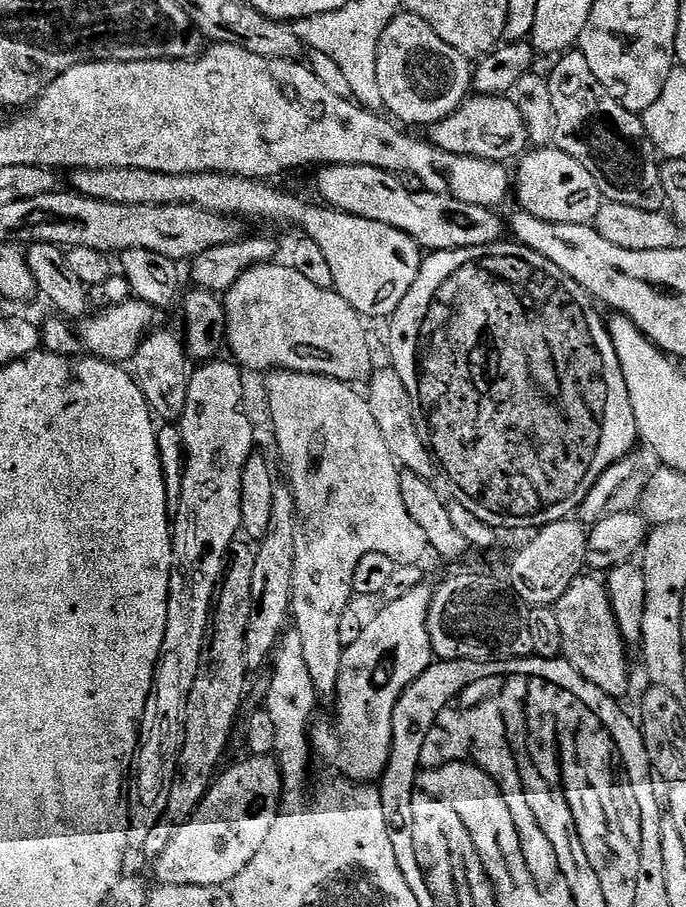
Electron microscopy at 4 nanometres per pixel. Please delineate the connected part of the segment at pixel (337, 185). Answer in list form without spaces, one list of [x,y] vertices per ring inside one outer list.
[[[329,164],[321,167],[317,172],[320,172],[316,176],[316,188],[320,191],[321,196],[319,199],[327,207],[358,218],[382,222],[386,226],[394,226],[410,238],[414,238],[421,249],[427,250],[429,253],[449,252],[455,248],[477,248],[487,244],[498,244],[505,239],[505,221],[499,220],[493,209],[458,202],[458,198],[450,198],[446,194],[434,194],[423,190],[411,192],[408,188],[399,188],[396,185],[397,177],[393,173],[383,172],[380,168],[362,166],[361,164]]]

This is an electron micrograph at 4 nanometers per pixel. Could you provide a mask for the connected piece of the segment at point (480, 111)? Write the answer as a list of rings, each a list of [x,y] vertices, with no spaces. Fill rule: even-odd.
[[[472,94],[444,120],[431,125],[431,143],[450,154],[497,162],[515,161],[525,155],[530,141],[518,106],[507,95]]]

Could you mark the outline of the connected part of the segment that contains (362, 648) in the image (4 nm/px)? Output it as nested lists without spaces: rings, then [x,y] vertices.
[[[420,583],[416,589],[410,590],[408,594],[403,595],[402,598],[397,601],[390,601],[383,605],[381,612],[361,630],[356,636],[356,641],[352,645],[343,649],[340,658],[340,673],[338,674],[338,682],[336,683],[336,691],[334,693],[334,699],[336,699],[336,728],[332,728],[329,732],[316,732],[313,731],[310,736],[310,744],[316,752],[325,760],[328,764],[333,764],[338,771],[341,772],[341,777],[347,778],[352,782],[376,782],[383,777],[384,770],[388,766],[388,760],[392,756],[392,711],[396,708],[398,698],[404,693],[414,681],[419,678],[426,667],[424,659],[432,652],[432,640],[433,637],[430,635],[428,630],[428,607],[432,605],[432,598],[434,595],[433,589],[427,588],[427,583]]]

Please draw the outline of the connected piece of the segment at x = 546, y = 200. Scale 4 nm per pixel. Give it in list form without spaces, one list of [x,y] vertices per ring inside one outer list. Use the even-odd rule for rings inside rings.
[[[540,146],[532,151],[519,161],[520,169],[514,172],[514,200],[516,196],[520,203],[517,205],[551,224],[592,224],[602,203],[596,176],[561,148]]]

